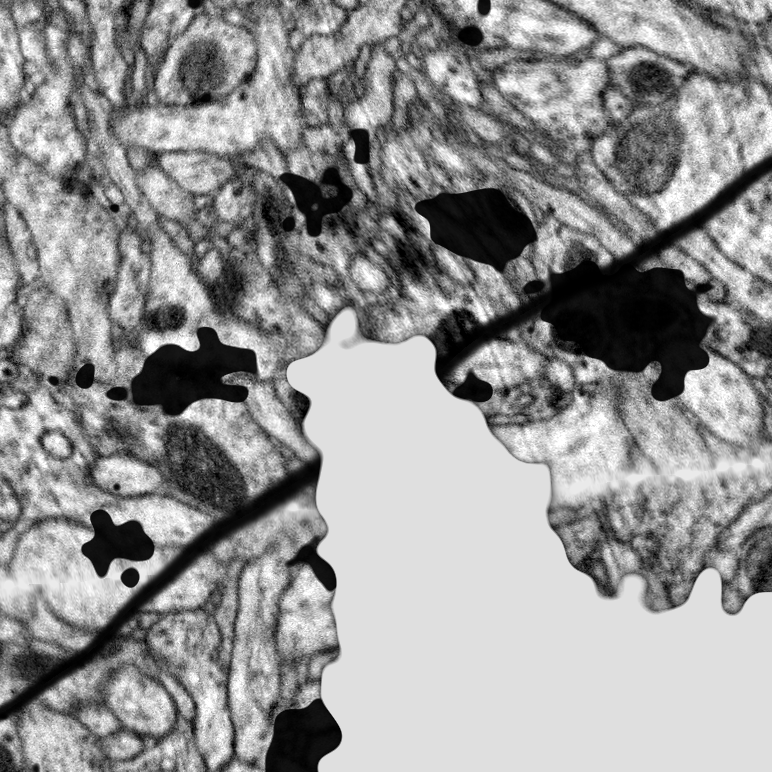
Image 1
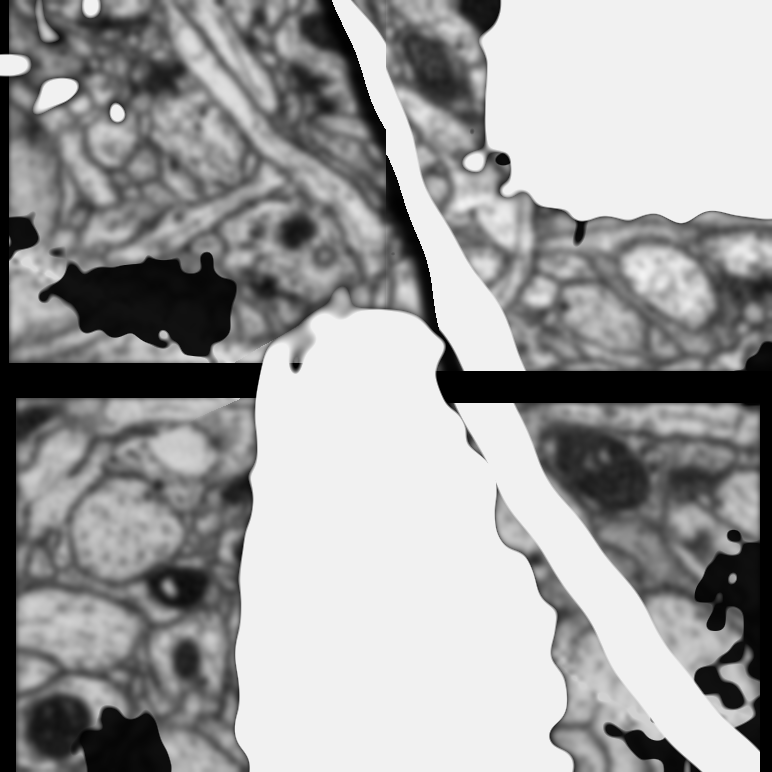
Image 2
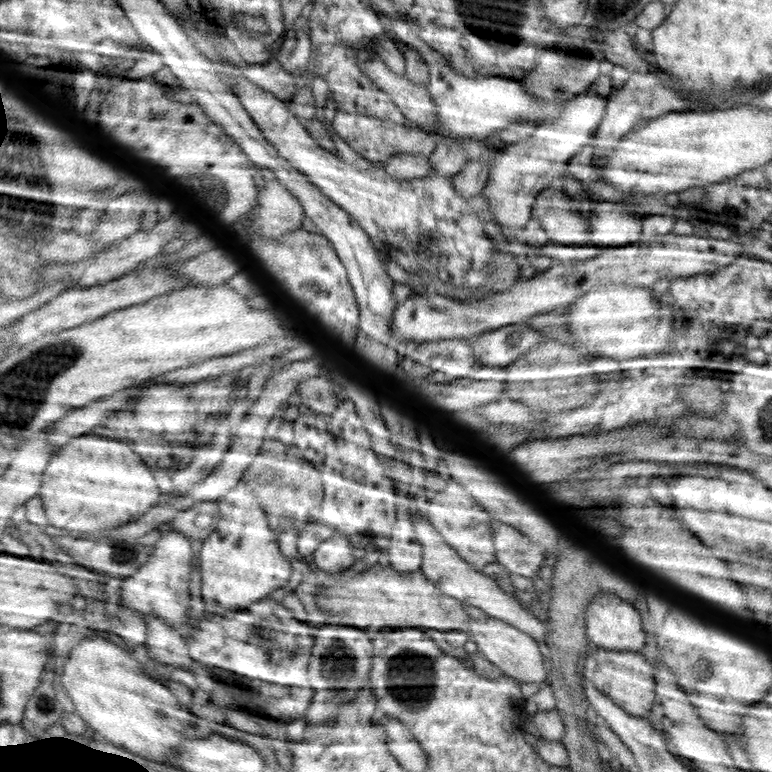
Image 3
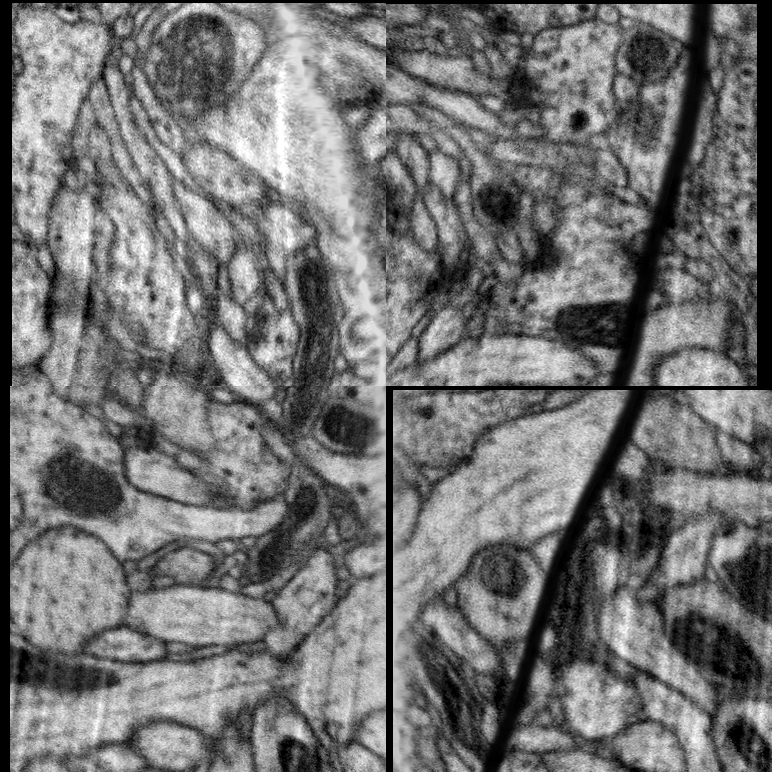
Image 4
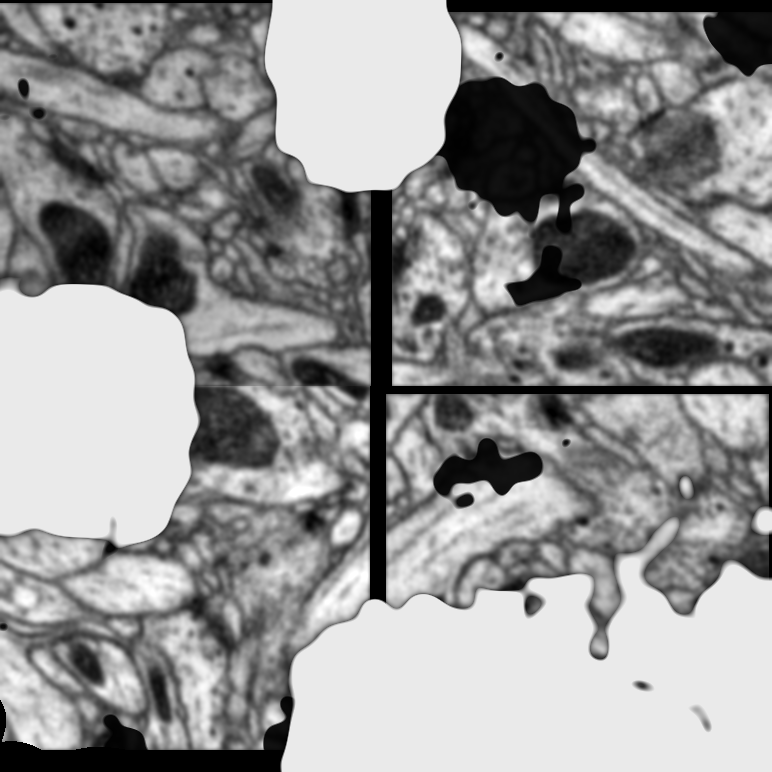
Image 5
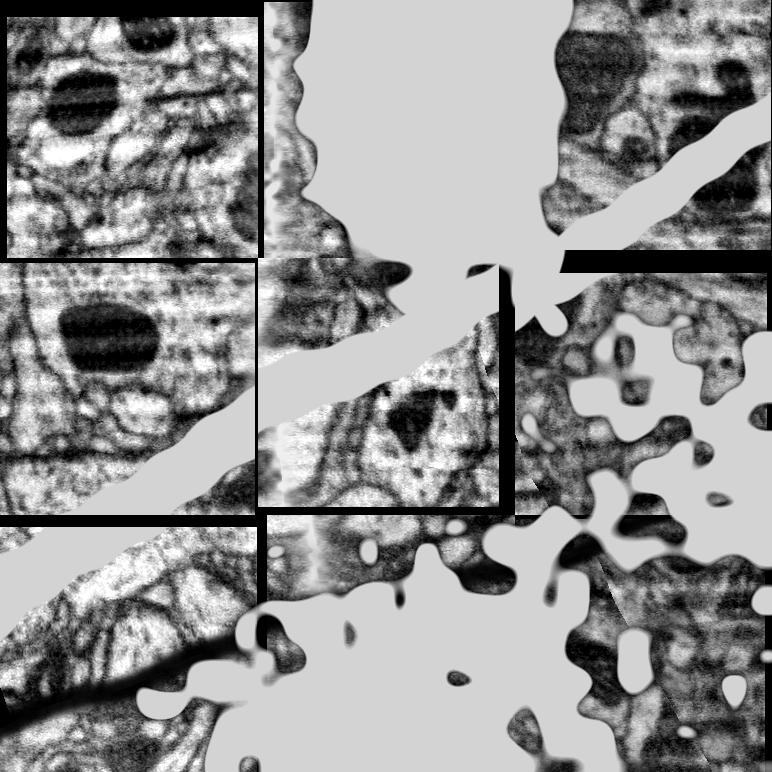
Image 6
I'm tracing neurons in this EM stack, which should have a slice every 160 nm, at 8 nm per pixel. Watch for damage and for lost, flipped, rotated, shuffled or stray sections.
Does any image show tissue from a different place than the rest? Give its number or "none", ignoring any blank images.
6

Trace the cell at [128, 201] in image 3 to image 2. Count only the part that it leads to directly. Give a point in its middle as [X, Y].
[118, 226]

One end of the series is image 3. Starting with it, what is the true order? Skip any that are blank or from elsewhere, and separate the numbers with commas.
3, 2, 5, 1, 4

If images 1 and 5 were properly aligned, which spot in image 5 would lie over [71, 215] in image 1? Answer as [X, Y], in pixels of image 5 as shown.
[52, 181]

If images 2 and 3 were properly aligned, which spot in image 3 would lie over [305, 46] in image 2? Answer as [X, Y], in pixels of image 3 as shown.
[312, 71]

